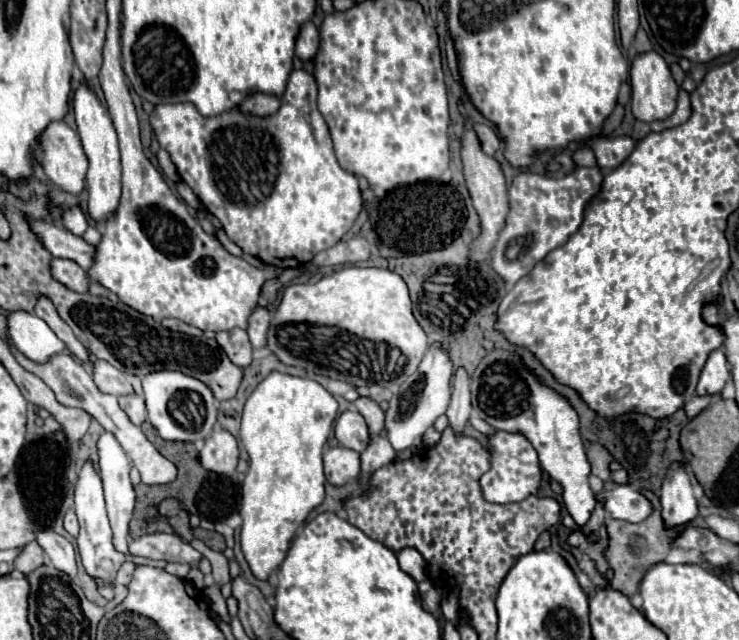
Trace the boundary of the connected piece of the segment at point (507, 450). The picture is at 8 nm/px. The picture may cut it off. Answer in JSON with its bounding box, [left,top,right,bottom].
[481,431,543,503]

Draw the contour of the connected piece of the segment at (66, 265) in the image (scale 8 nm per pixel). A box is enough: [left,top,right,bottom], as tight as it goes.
[51,259,87,293]

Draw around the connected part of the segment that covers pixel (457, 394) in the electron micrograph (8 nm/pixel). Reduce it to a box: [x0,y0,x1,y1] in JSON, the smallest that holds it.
[447,369,471,433]

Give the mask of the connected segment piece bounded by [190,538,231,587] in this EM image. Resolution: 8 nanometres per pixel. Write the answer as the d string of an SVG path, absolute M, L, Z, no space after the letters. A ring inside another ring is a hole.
M194 538L190 544L209 559L209 563L211 563L211 567L213 567L213 581L215 581L215 585L223 587L223 585L231 579L231 577L229 577L229 565L227 565L225 555L211 550L203 541L196 538Z

